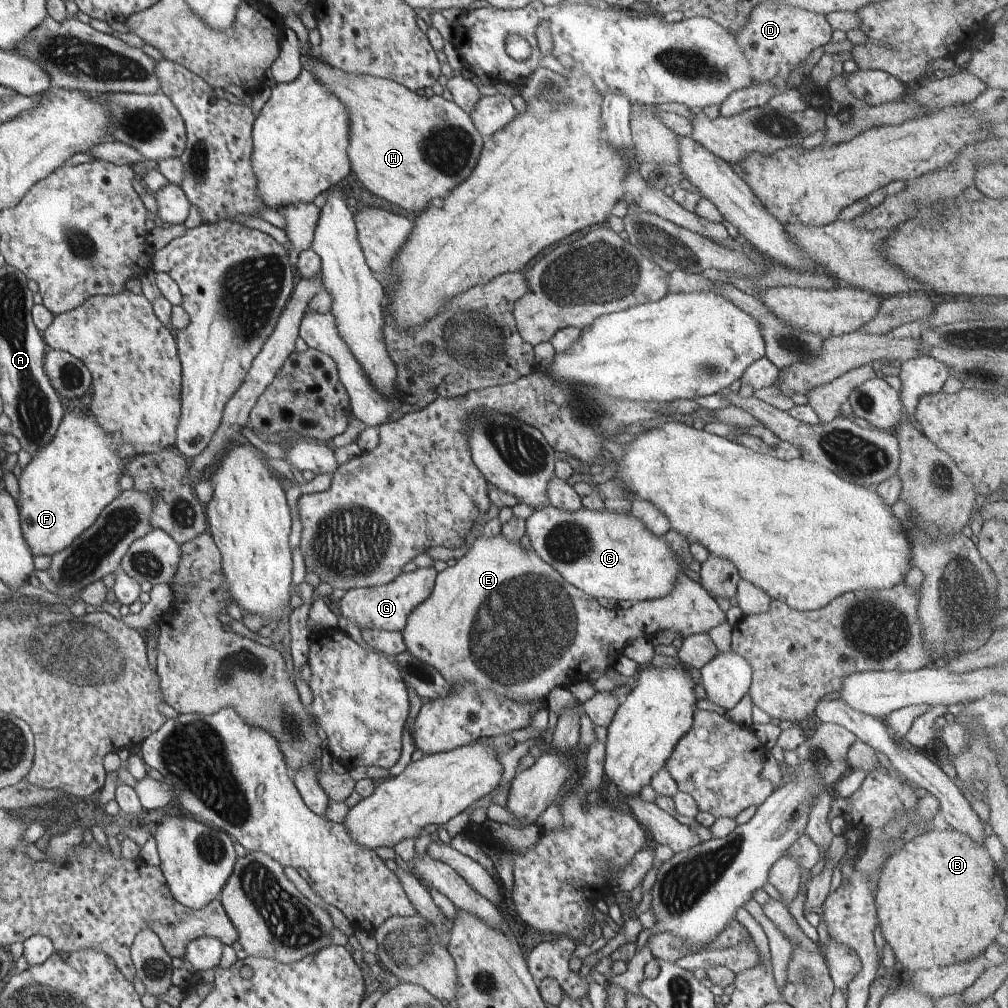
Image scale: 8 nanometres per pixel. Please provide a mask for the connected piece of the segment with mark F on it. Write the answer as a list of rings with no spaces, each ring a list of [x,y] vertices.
[[[71,411],[61,420],[60,429],[48,446],[38,451],[22,470],[19,478],[20,496],[17,507],[21,508],[23,536],[34,556],[48,555],[70,548],[77,536],[94,526],[98,515],[120,495],[118,478],[124,470],[124,462],[117,452],[113,438],[95,420],[94,415],[74,416]]]

